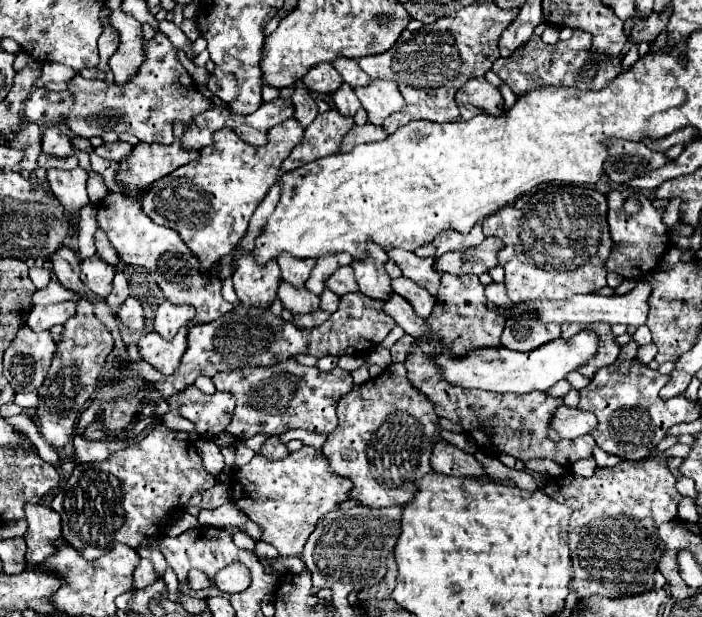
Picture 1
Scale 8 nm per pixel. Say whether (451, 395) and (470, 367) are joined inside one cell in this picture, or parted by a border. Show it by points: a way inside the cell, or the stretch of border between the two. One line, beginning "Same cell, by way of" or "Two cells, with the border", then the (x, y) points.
Two cells, with the border (430, 356), (431, 359), (435, 359), (438, 363), (439, 373), (442, 373), (443, 379), (448, 380), (450, 384), (467, 389), (480, 389), (501, 393)

